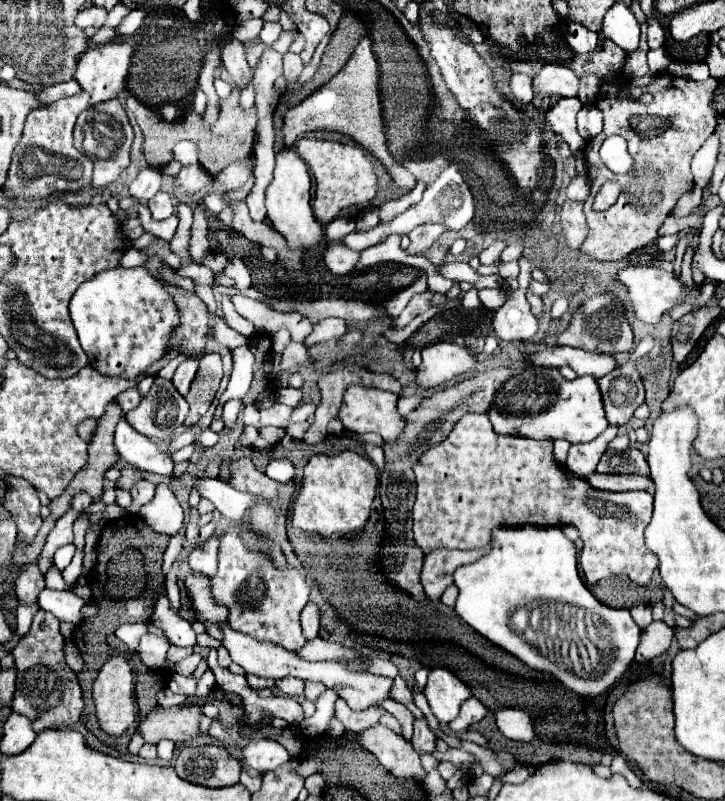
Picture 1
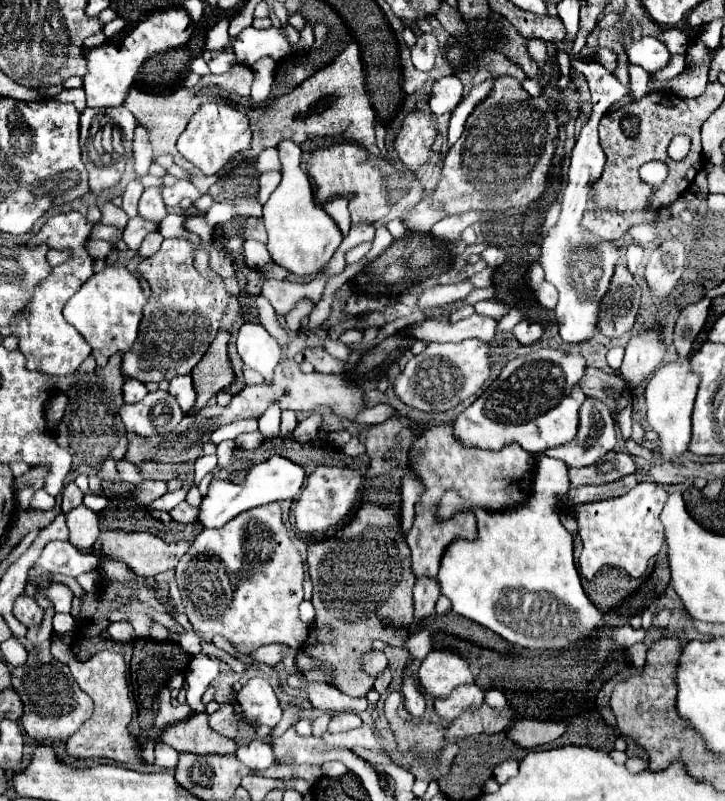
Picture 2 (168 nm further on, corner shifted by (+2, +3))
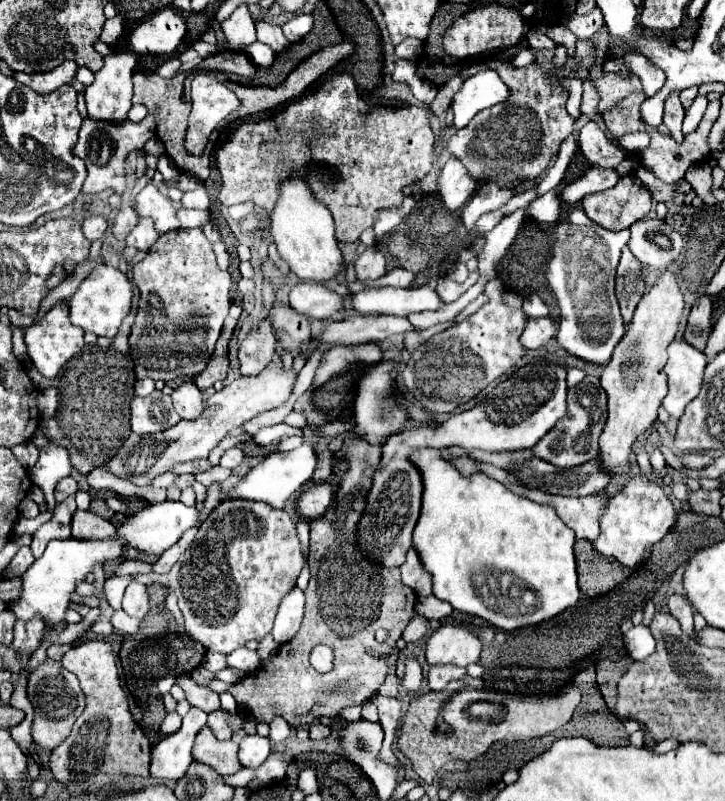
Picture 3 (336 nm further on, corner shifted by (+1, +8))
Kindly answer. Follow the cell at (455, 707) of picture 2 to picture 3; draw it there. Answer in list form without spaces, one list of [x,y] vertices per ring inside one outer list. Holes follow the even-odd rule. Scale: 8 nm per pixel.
[[[431,666],[429,674],[427,674],[427,680],[429,680],[431,690],[441,692],[441,690],[447,688],[449,682],[461,680],[465,674],[467,674],[467,670],[459,668],[459,666]]]

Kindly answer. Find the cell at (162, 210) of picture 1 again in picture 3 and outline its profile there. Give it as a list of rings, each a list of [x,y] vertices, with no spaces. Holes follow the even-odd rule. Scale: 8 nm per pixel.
[[[149,182],[137,196],[137,214],[141,218],[151,218],[155,222],[155,228],[159,234],[177,230],[179,220],[175,218],[175,206],[173,202],[161,194],[161,190]]]

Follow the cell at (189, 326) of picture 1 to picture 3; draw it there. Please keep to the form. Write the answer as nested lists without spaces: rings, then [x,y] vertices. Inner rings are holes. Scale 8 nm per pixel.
[[[199,228],[171,230],[161,234],[161,238],[149,248],[147,256],[141,262],[133,264],[133,282],[141,290],[139,310],[129,336],[129,348],[131,358],[135,362],[137,378],[153,378],[169,382],[175,380],[177,376],[199,374],[213,354],[223,320],[231,306],[231,290],[233,290],[231,274],[223,272],[217,266],[211,242]]]

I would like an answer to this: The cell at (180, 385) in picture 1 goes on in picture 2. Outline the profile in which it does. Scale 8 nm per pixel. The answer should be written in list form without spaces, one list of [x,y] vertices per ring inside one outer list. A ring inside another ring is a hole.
[[[184,375],[184,377],[174,377],[170,381],[170,389],[168,393],[178,401],[180,409],[184,415],[188,415],[194,407],[194,401],[196,401],[196,391],[192,387],[192,377],[190,375]]]

